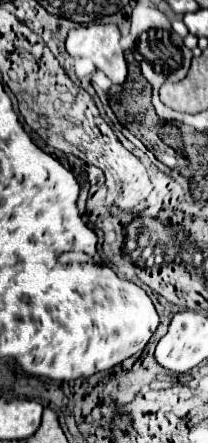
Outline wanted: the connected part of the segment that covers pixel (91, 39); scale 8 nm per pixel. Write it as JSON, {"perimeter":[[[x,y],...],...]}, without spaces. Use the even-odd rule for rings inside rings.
{"perimeter":[[[96,21],[95,24],[71,29],[65,47],[71,57],[87,57],[113,83],[123,83],[127,77],[127,63],[119,37],[116,24]]]}

